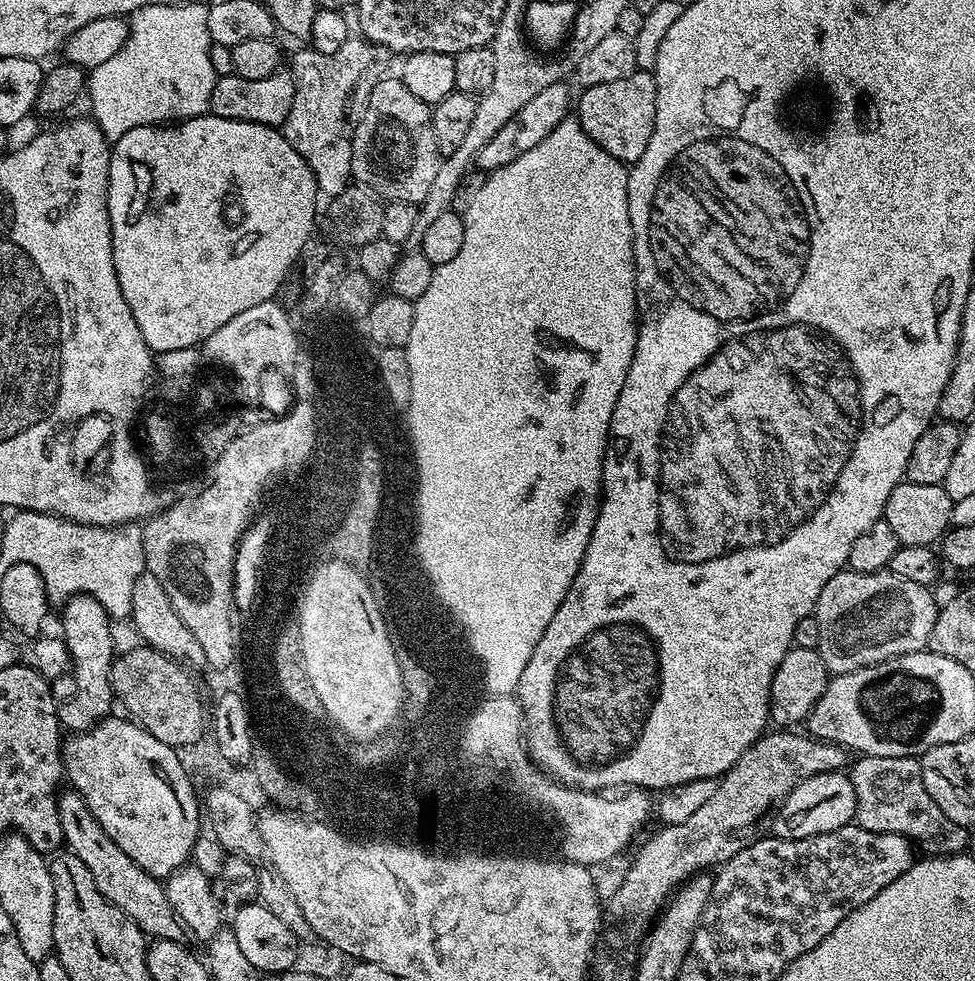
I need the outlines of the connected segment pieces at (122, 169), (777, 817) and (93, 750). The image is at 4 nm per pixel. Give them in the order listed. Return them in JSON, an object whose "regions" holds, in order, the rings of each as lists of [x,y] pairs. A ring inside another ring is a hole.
{"regions":[[[[205,114],[192,116],[171,126],[147,124],[135,128],[130,130],[130,134],[122,134],[122,138],[115,140],[110,151],[112,157],[108,171],[108,213],[112,231],[114,270],[118,274],[122,298],[126,298],[126,306],[130,306],[130,314],[134,314],[134,322],[138,322],[138,330],[142,330],[142,338],[153,353],[203,345],[204,341],[210,338],[210,334],[226,326],[230,318],[277,295],[275,292],[279,290],[280,283],[287,278],[288,271],[295,266],[296,259],[300,256],[300,251],[308,244],[308,235],[311,234],[312,223],[316,220],[316,200],[318,201],[314,174],[310,166],[302,158],[302,154],[298,154],[298,150],[290,146],[280,128]]],[[[843,771],[814,774],[794,790],[777,807],[770,820],[771,835],[783,840],[801,840],[818,834],[826,834],[830,830],[838,830],[842,826],[853,823],[856,819],[856,799],[851,775]]],[[[112,714],[109,715],[107,718],[101,720],[95,728],[83,734],[69,735],[62,744],[62,772],[63,775],[66,777],[67,783],[69,780],[69,782],[72,783],[69,785],[71,785],[71,787],[77,792],[77,794],[79,794],[79,796],[84,799],[84,801],[86,802],[86,806],[94,814],[94,818],[98,818],[98,826],[102,826],[102,830],[106,830],[106,834],[110,834],[110,838],[114,838],[114,842],[118,842],[118,847],[122,849],[122,851],[125,852],[127,856],[129,856],[130,858],[134,858],[134,862],[138,862],[138,866],[142,866],[142,870],[146,870],[146,874],[150,874],[151,876],[155,876],[157,878],[167,878],[167,876],[169,876],[169,874],[171,874],[174,870],[178,870],[179,868],[184,867],[185,864],[189,863],[191,856],[188,855],[191,854],[192,847],[194,847],[196,844],[196,835],[198,835],[200,832],[200,816],[202,817],[202,806],[201,803],[198,801],[198,796],[196,800],[196,792],[194,789],[192,789],[192,781],[194,781],[193,777],[188,773],[187,770],[183,768],[182,763],[179,762],[176,749],[172,748],[166,742],[158,742],[158,738],[154,738],[154,734],[150,734],[144,728],[141,728],[139,724],[133,722],[131,719],[123,719],[124,720],[119,720],[119,718],[116,717],[116,714]]]]}

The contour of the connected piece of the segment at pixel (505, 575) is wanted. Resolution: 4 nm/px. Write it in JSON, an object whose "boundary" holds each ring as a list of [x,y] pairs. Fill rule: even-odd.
{"boundary":[[[569,118],[558,122],[554,130],[534,146],[522,158],[514,158],[511,166],[497,168],[487,177],[488,181],[477,190],[468,204],[468,209],[463,209],[466,235],[462,242],[462,250],[458,250],[456,257],[451,262],[437,264],[432,269],[430,286],[422,298],[414,301],[414,327],[410,329],[408,347],[404,349],[406,358],[410,362],[410,403],[412,404],[412,436],[420,436],[420,477],[422,478],[420,499],[420,534],[426,534],[426,556],[428,556],[428,571],[433,572],[440,580],[443,593],[448,594],[448,600],[453,610],[460,615],[460,620],[468,623],[468,632],[474,638],[478,650],[482,650],[487,667],[487,678],[493,687],[499,687],[508,691],[509,686],[522,678],[522,670],[526,670],[526,662],[530,662],[530,654],[534,654],[534,646],[544,633],[544,626],[554,618],[554,610],[562,606],[562,598],[570,590],[574,578],[584,561],[586,546],[592,537],[596,515],[600,512],[602,499],[602,485],[604,483],[604,452],[610,443],[608,424],[614,414],[614,402],[618,402],[618,394],[622,390],[622,382],[626,382],[626,374],[630,370],[630,362],[636,353],[636,329],[638,327],[638,305],[636,303],[636,259],[632,249],[632,227],[630,226],[630,210],[628,209],[628,173],[629,169],[618,158],[614,158],[598,142],[591,140],[580,128],[580,121]]]}

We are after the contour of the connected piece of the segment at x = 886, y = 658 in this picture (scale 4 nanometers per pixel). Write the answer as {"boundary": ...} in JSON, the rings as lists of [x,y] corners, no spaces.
{"boundary":[[[845,570],[834,574],[834,578],[822,586],[814,613],[819,631],[817,649],[832,674],[895,662],[906,654],[928,648],[937,611],[933,593],[918,586],[918,582],[906,582],[906,578],[898,578],[898,574],[887,570]]]}

